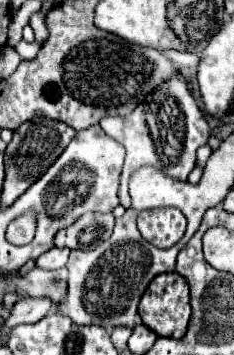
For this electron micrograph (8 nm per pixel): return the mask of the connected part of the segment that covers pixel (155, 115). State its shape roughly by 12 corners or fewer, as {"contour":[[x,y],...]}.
{"contour":[[182,73],[104,133],[126,149],[128,177],[154,165],[186,181],[208,141],[206,115]]}

